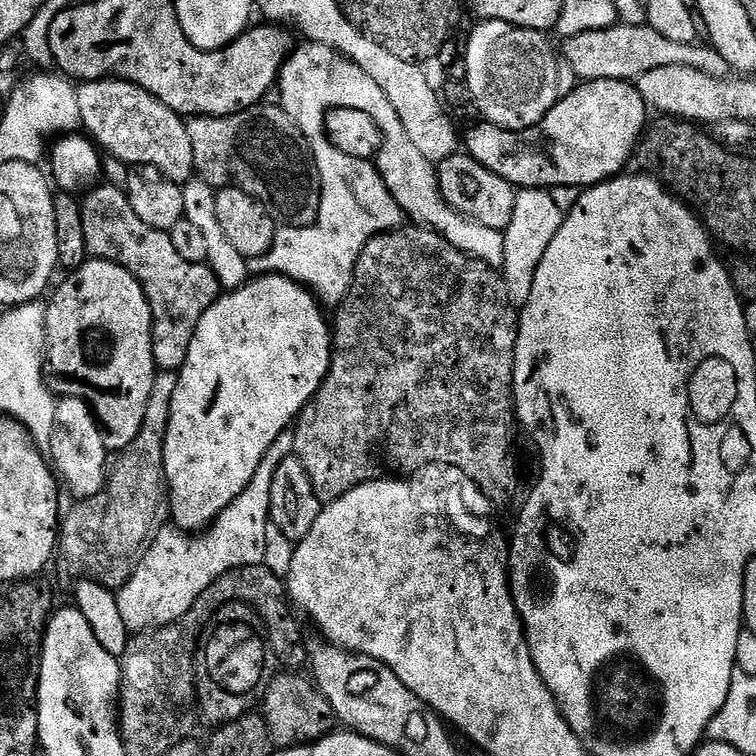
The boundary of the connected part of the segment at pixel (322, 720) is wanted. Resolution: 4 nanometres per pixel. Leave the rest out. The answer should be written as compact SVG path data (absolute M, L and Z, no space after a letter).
M304 674L288 675L292 676L276 676L273 680L271 677L262 696L262 715L268 723L273 745L280 750L315 745L317 740L321 740L323 736L331 736L338 728L330 702L315 683Z

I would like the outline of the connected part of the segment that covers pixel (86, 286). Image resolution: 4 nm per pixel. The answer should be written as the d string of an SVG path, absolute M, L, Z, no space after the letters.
M89 258L85 260L81 268L69 271L68 276L56 288L56 293L52 296L52 301L47 301L46 307L46 364L60 380L69 380L72 385L66 390L68 396L76 396L80 400L85 400L89 408L92 409L101 429L106 433L104 445L109 450L121 450L128 444L134 442L134 438L139 434L140 427L143 426L143 416L150 412L148 399L152 396L152 388L156 384L158 367L155 362L155 355L152 352L152 325L153 314L151 306L148 304L147 296L139 281L135 279L122 265L113 261Z

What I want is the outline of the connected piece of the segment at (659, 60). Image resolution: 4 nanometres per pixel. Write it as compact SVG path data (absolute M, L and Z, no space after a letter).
M617 22L613 28L590 30L567 37L562 60L572 67L577 81L626 80L635 82L650 70L662 70L662 66L690 66L690 70L702 70L719 80L731 77L733 71L721 54L708 42L687 44L686 41L671 40L664 32L648 28L647 23L626 24Z

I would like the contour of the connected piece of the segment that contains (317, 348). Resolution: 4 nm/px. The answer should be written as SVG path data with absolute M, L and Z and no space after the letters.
M260 274L255 278L249 279L243 287L225 291L201 314L184 365L178 370L177 382L171 389L172 405L169 406L166 415L168 429L165 432L163 475L169 479L168 487L171 489L171 519L175 523L180 523L179 527L184 530L207 529L226 507L225 501L216 499L219 496L235 497L252 480L267 448L278 438L280 432L287 429L299 417L305 406L312 403L320 390L320 385L328 377L328 365L332 363L334 336L330 331L329 321L328 324L324 321L325 309L321 307L316 297L303 284L297 284L287 276Z

